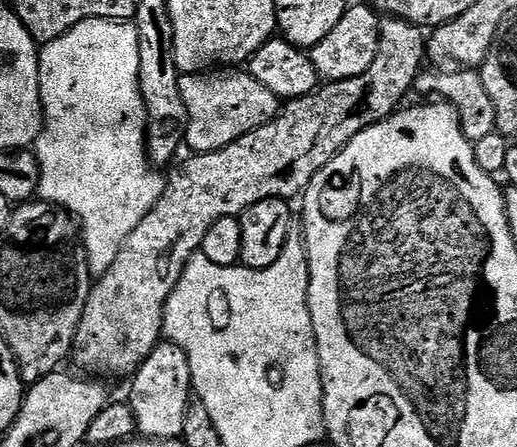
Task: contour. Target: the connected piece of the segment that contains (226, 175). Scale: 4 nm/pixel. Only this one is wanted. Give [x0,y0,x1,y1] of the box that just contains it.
[74,17,429,375]

